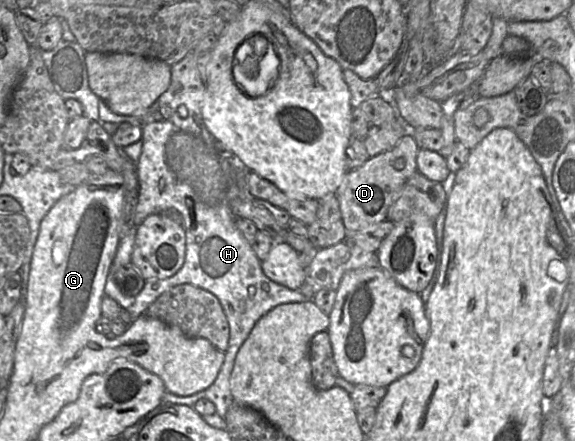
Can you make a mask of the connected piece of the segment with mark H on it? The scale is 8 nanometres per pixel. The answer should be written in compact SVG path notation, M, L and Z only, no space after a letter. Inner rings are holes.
M191 51L171 66L168 89L144 114L116 114L100 99L99 117L102 121L117 124L128 122L142 126L142 139L123 148L123 152L132 161L137 162L139 195L134 217L135 226L120 240L104 294L127 309L133 321L145 314L162 293L176 285L191 284L211 292L218 298L229 323L230 336L225 358L215 381L208 388L189 396L178 396L166 391L163 402L193 407L199 399L205 398L213 402L216 413L225 419L227 410L234 401L230 389L230 376L235 358L255 324L280 304L310 299L299 290L289 289L270 280L263 272L262 261L257 257L251 243L237 228L237 217L231 210L230 201L238 197L240 192L230 158L238 156L205 127L202 118L204 98L205 84L198 71L194 51ZM163 106L169 106L173 110L173 115L166 120L149 122L149 116ZM167 209L176 209L183 216L186 233L184 263L174 275L163 279L148 279L136 296L126 296L118 288L114 273L121 266L131 262L136 227L148 215L159 214Z

